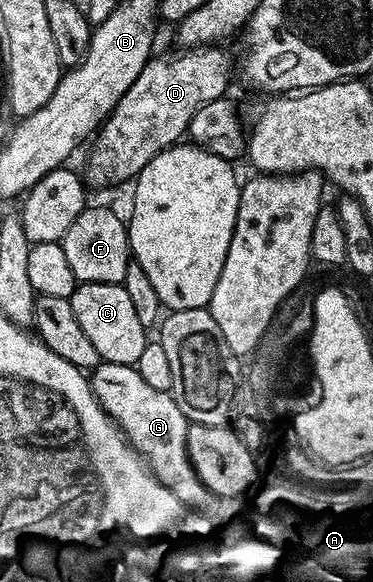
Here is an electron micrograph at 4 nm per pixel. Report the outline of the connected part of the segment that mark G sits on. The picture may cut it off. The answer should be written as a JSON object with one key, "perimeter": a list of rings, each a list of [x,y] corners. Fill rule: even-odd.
{"perimeter":[[[103,361],[90,370],[89,380],[99,405],[119,426],[124,437],[140,453],[160,483],[169,487],[169,491],[173,491],[173,495],[177,495],[181,503],[193,510],[207,511],[211,504],[216,504],[215,494],[211,493],[209,487],[200,479],[191,463],[187,446],[189,422],[170,393],[157,391],[157,387],[149,387],[149,383],[141,378],[138,368],[108,361]]]}

